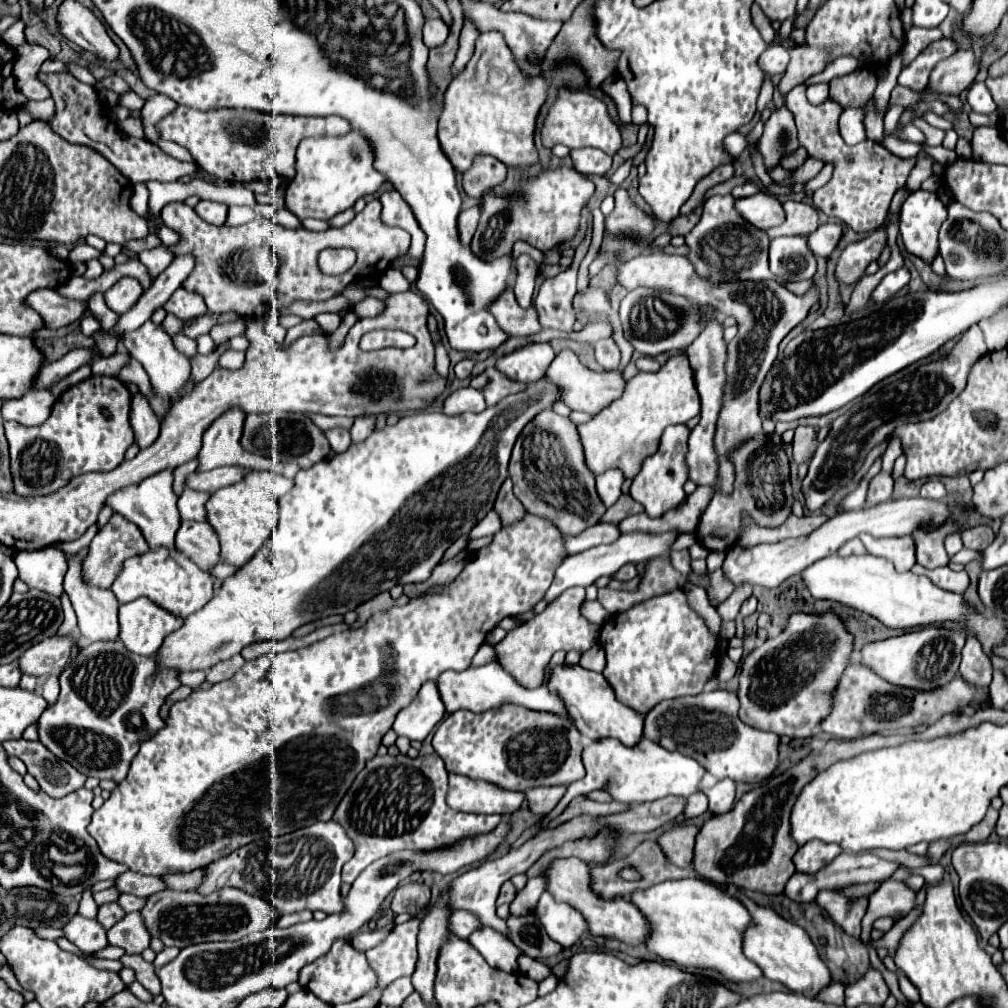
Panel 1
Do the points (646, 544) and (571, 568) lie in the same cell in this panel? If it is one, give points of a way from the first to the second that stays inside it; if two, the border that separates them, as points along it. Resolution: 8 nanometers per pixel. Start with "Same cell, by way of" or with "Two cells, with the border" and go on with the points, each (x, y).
Same cell, by way of (572, 569)

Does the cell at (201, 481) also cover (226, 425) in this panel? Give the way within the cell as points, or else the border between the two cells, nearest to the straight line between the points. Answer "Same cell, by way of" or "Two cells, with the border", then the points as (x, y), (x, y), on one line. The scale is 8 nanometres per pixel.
Two cells, with the border (195, 472), (204, 472), (212, 469), (217, 469), (218, 467), (230, 465), (241, 465), (251, 470)

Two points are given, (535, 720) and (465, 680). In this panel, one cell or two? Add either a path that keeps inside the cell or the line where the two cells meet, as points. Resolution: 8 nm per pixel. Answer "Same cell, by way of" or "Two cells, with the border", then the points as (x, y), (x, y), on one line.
Two cells, with the border (446, 715), (461, 710), (480, 714), (500, 705), (511, 703), (536, 711), (549, 711), (564, 717), (567, 716)

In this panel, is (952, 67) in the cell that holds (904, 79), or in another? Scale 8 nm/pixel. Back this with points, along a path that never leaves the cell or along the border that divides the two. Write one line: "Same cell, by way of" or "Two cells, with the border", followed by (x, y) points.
Two cells, with the border (926, 91), (930, 75), (932, 74), (932, 69), (942, 59), (947, 59), (950, 55), (953, 55), (958, 50)

